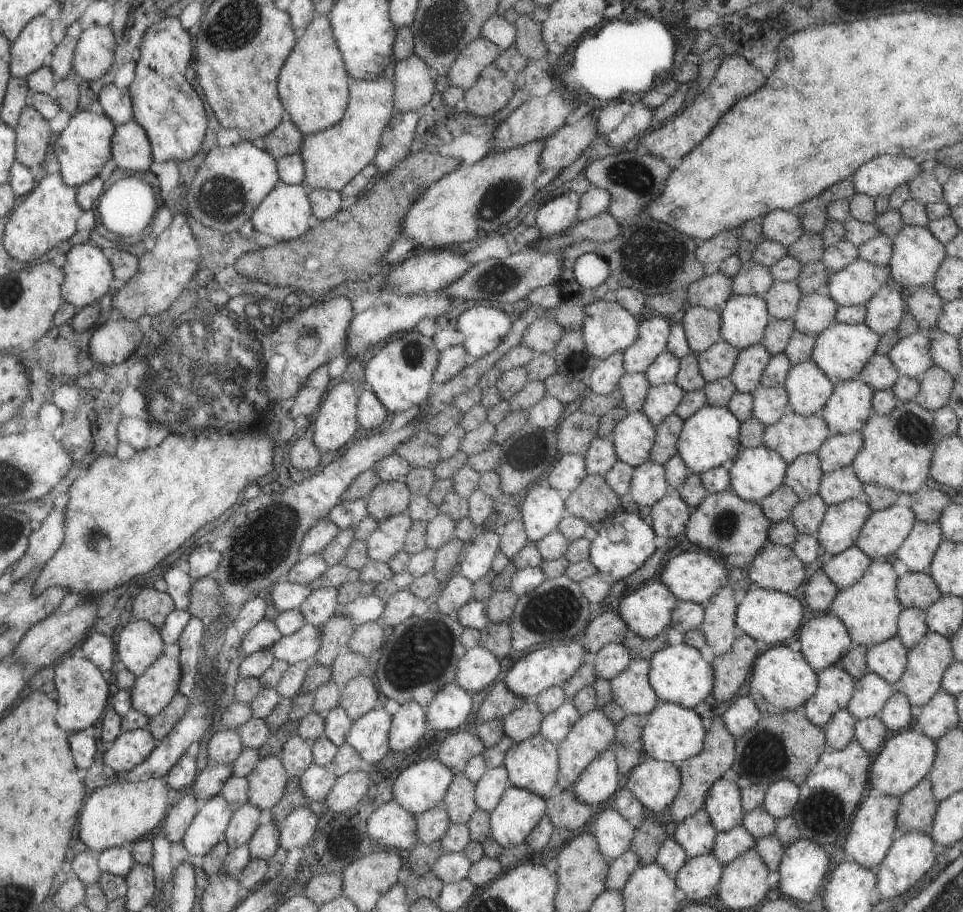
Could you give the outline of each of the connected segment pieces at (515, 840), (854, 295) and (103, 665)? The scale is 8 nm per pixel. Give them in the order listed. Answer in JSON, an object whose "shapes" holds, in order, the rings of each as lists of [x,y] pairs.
{"shapes":[[[[507,787],[499,802],[490,810],[488,829],[490,837],[502,848],[511,848],[524,842],[537,821],[544,815],[543,798],[528,790]]],[[[855,258],[830,275],[823,291],[838,307],[863,305],[889,278],[887,266]]],[[[93,633],[81,642],[81,646],[75,654],[81,659],[89,660],[104,675],[107,675],[111,664],[113,664],[113,656],[115,656],[113,652],[114,645],[111,638],[107,638],[101,633]]]]}

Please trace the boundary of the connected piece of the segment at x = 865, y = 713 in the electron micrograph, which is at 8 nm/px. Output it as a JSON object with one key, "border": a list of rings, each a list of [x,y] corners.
{"border":[[[867,671],[854,680],[854,689],[845,709],[856,719],[872,717],[878,714],[893,691],[888,682]]]}

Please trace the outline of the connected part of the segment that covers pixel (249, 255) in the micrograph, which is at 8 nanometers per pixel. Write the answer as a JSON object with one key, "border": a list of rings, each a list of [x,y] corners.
{"border":[[[426,150],[410,151],[403,160],[390,168],[387,173],[380,174],[377,180],[373,182],[372,188],[362,192],[355,202],[347,208],[339,209],[331,218],[317,222],[315,226],[309,227],[297,238],[278,243],[273,242],[254,251],[247,251],[233,261],[232,268],[237,274],[249,280],[257,280],[277,287],[289,286],[293,292],[303,293],[316,301],[341,282],[347,283],[347,280],[357,281],[359,276],[365,276],[365,280],[367,280],[367,276],[379,269],[380,256],[399,237],[402,218],[407,207],[430,184],[433,184],[448,172],[455,170],[460,162],[458,158],[444,157],[435,152],[428,153]]]}

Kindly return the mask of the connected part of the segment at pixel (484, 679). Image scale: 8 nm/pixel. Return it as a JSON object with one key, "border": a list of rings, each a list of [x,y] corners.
{"border":[[[479,645],[468,648],[457,661],[453,683],[475,694],[495,682],[499,660]]]}

